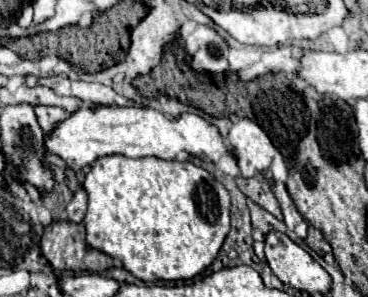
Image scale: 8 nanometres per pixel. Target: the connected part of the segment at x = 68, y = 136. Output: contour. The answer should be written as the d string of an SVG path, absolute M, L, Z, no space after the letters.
M97 107L79 109L69 119L59 123L51 137L47 137L45 147L49 153L59 155L75 171L91 165L95 159L105 155L125 155L125 157L159 157L175 159L179 153L197 155L205 153L211 161L227 155L229 149L219 135L217 127L209 125L203 117L193 113L183 113L179 119L171 121L161 111L149 107Z

